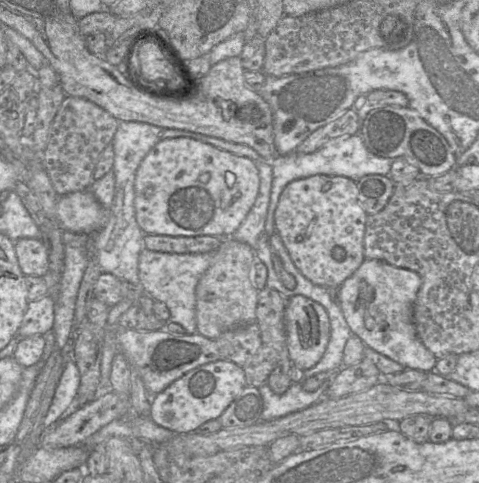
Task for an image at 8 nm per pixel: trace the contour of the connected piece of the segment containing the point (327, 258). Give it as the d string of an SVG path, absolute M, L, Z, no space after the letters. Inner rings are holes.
M314 175L288 183L275 213L275 230L297 269L313 284L340 287L364 261L364 234L367 213L359 201L357 182L344 176Z

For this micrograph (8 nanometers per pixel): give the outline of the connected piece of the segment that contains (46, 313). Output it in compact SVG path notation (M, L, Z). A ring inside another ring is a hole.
M49 294L35 301L29 301L17 334L21 338L26 338L52 332L54 304L55 301Z

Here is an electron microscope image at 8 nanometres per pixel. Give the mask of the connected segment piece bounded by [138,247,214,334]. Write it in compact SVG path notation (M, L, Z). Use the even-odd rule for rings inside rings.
M143 247L139 255L139 280L145 294L155 301L163 302L170 310L170 320L180 324L186 334L197 333L196 287L204 272L209 268L214 252L200 254L177 254L151 251Z

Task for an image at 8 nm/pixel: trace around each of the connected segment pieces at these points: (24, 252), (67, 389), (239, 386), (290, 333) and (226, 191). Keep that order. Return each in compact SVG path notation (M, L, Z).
M22 238L14 242L14 247L20 270L25 276L48 278L47 249L41 239Z
M68 358L59 383L56 386L51 405L43 421L45 429L55 424L66 412L74 407L79 386L79 369L75 361Z
M219 359L189 371L151 397L150 418L176 435L195 432L202 424L218 419L245 387L243 368L231 361Z
M305 296L287 299L285 308L285 333L288 356L297 367L305 371L314 367L324 355L330 339L330 320L325 308Z
M189 137L158 142L137 168L136 221L144 234L229 238L253 206L259 191L256 162Z

